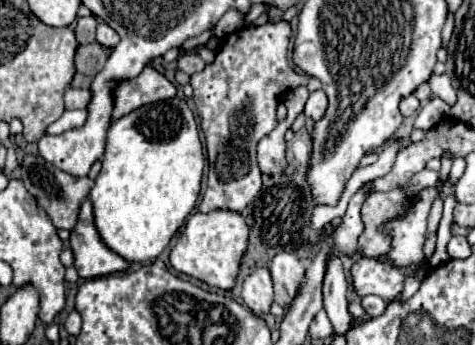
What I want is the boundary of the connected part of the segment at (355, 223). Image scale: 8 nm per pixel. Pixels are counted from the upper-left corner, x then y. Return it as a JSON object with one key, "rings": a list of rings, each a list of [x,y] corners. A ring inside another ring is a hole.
{"rings":[[[357,191],[351,201],[349,201],[349,207],[347,207],[347,213],[343,217],[343,223],[339,225],[337,233],[335,233],[335,243],[333,243],[333,249],[337,253],[355,253],[355,245],[357,245],[357,237],[361,235],[363,231],[363,221],[359,217],[359,209],[363,205],[363,201],[367,199],[367,193],[363,191]]]}

